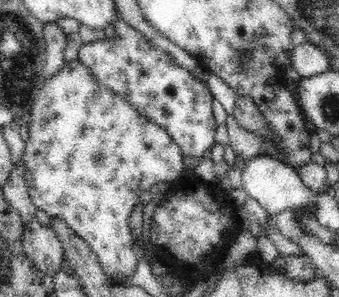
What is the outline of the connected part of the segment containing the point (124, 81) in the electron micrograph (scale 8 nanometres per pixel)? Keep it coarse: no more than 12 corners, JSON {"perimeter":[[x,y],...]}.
{"perimeter":[[123,19],[78,60],[164,126],[184,157],[215,144],[208,85]]}

